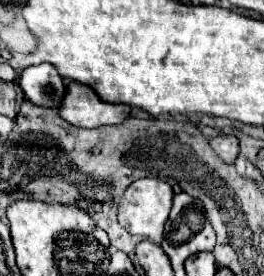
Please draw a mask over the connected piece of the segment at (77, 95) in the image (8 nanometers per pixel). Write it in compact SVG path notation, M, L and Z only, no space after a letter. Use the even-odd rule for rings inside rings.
M75 81L67 83L67 95L59 111L67 123L87 129L117 125L131 115L129 105L105 103L89 85Z

